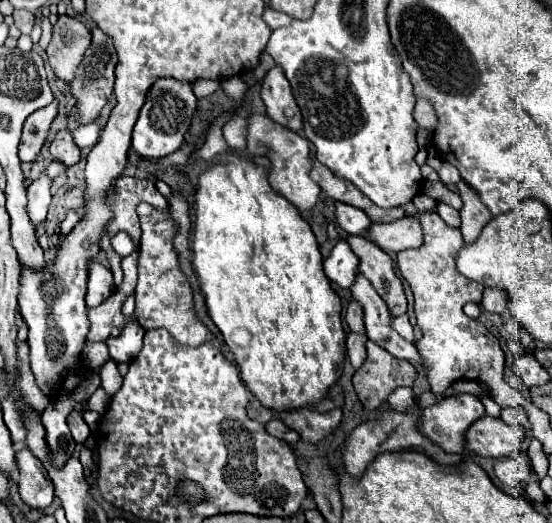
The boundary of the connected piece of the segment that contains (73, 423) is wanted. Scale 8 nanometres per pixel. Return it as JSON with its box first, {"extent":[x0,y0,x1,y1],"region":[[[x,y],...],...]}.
{"extent":[68,403,90,443],"region":[[[86,403],[78,405],[78,407],[72,411],[72,415],[68,417],[68,427],[70,427],[72,437],[74,437],[74,441],[76,441],[76,443],[84,443],[84,441],[88,439],[88,433],[90,433],[88,425],[82,421],[82,415],[80,415],[84,407],[86,407]]]}

